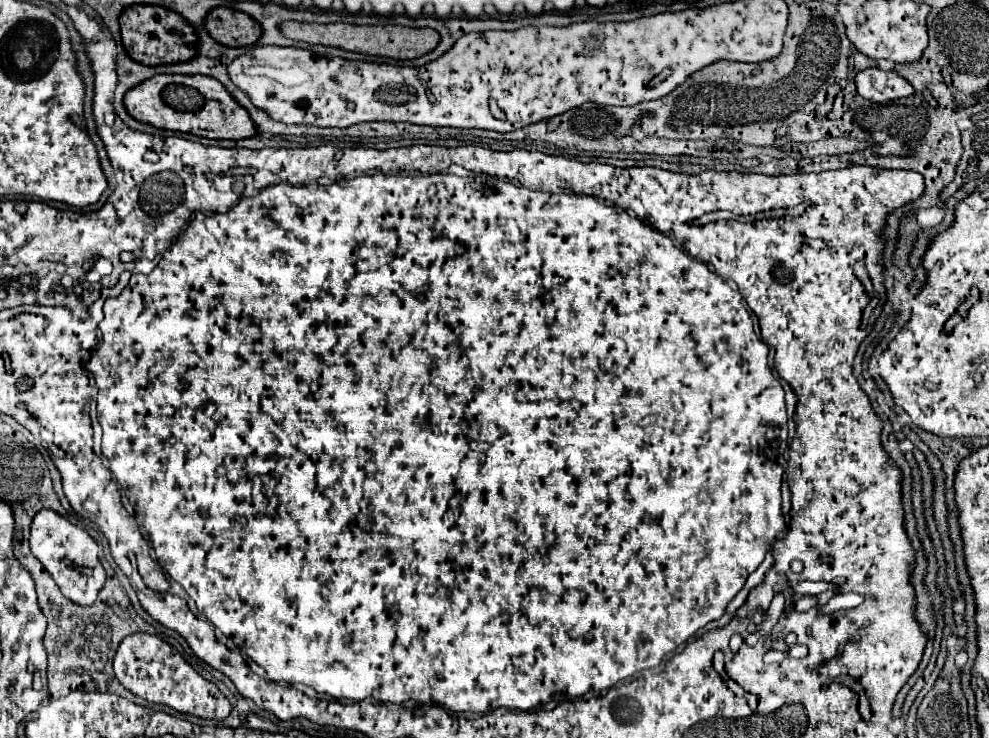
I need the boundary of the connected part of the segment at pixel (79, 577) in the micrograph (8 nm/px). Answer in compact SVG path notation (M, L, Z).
M41 509L31 523L29 545L31 553L45 565L45 569L51 573L67 599L75 601L77 605L95 603L99 591L105 585L107 573L99 561L99 547L85 529L73 525L69 519L55 513L53 509Z

